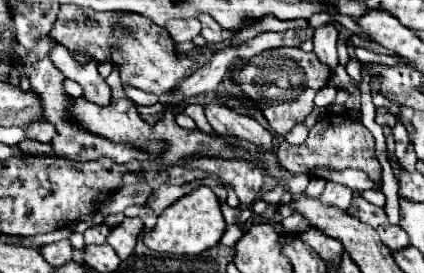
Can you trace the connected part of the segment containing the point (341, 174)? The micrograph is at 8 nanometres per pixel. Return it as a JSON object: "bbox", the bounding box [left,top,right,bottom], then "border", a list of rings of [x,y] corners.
{"bbox":[312,169,374,191],"border":[[[314,169],[312,175],[322,177],[326,181],[336,181],[342,185],[348,185],[352,191],[364,191],[364,189],[372,189],[374,183],[366,177],[366,173],[362,171],[354,171],[354,169],[346,169],[346,171],[330,171],[330,169]]]}

